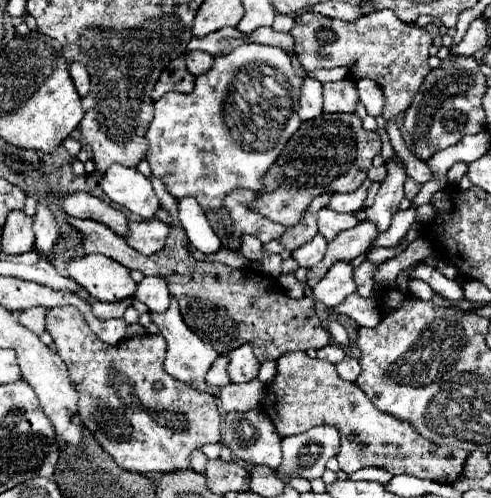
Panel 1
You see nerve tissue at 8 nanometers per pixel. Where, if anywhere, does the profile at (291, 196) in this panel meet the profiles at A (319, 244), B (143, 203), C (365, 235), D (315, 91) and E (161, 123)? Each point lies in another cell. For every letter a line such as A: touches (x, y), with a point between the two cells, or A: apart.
A: apart
B: apart
C: apart
D: touches (312, 118)
E: touches (277, 159)

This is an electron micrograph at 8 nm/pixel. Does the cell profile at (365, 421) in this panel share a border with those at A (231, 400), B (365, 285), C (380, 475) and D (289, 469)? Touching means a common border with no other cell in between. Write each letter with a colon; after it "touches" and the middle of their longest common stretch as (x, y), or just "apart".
A: touches (264, 398)
B: apart
C: touches (373, 466)
D: touches (318, 426)

